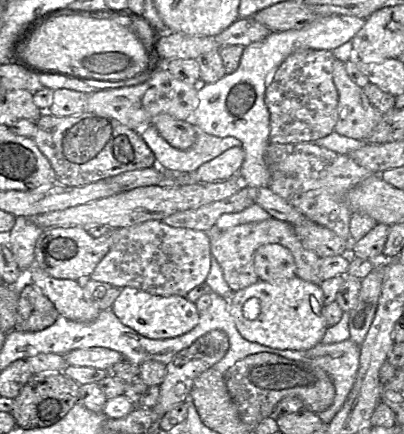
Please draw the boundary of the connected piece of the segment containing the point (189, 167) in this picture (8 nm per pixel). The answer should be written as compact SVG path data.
M154 125L138 133L153 152L156 167L168 173L193 173L228 149L241 147L241 142L235 137L220 138L201 130L196 130L196 142L187 150L179 150L168 144Z

